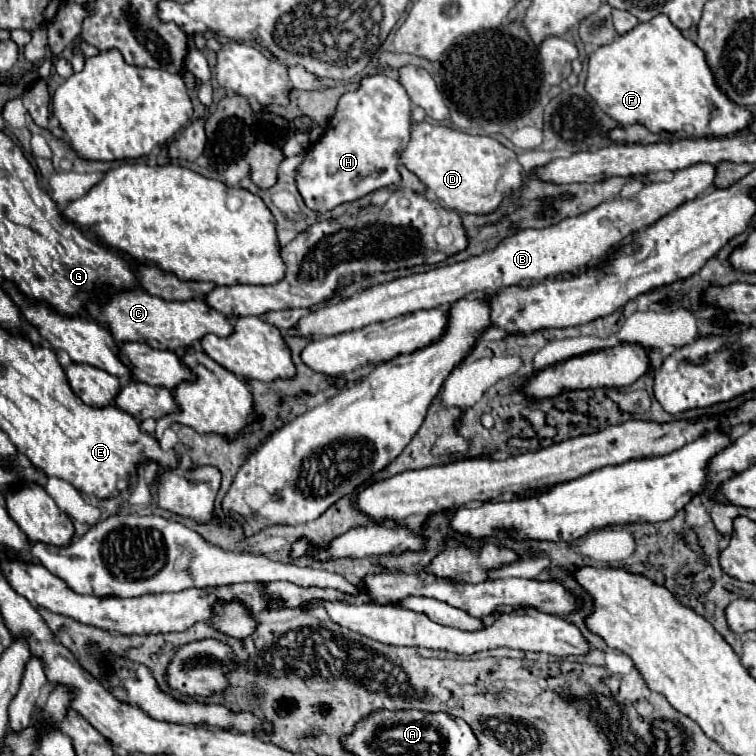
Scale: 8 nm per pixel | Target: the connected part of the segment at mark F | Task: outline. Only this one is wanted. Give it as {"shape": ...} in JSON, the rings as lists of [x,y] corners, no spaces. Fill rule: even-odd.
{"shape":[[[657,14],[655,18],[637,24],[633,30],[617,36],[611,44],[599,46],[595,52],[591,52],[585,90],[595,100],[595,104],[617,124],[627,126],[641,122],[651,132],[673,132],[679,138],[703,138],[709,134],[723,136],[735,130],[743,130],[751,124],[751,112],[733,104],[725,94],[721,94],[721,90],[717,90],[703,50],[687,40],[665,14]],[[685,126],[691,126],[693,130],[687,132],[683,130]]]}

